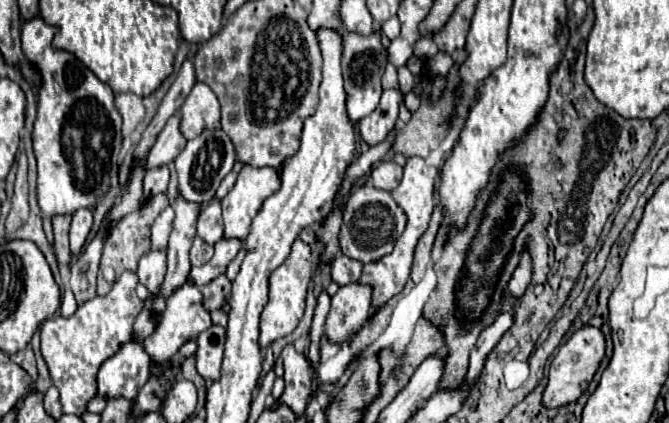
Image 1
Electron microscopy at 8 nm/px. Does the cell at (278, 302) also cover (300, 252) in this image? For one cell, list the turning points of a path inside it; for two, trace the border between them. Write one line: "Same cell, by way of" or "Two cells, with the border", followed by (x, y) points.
Same cell, by way of (289, 294)

